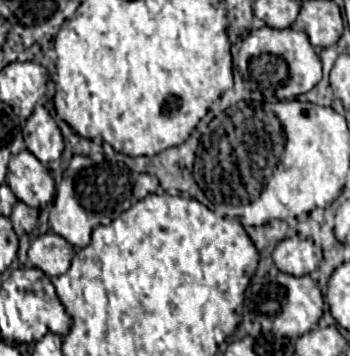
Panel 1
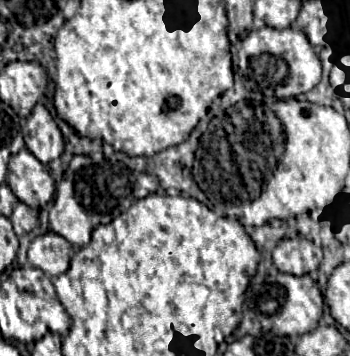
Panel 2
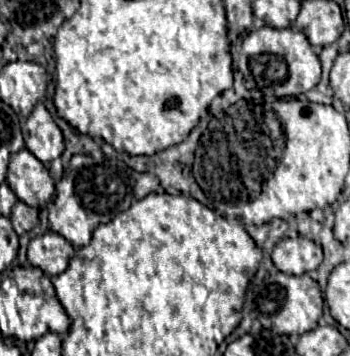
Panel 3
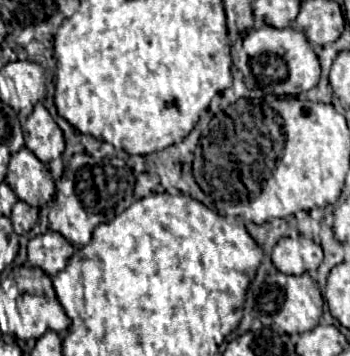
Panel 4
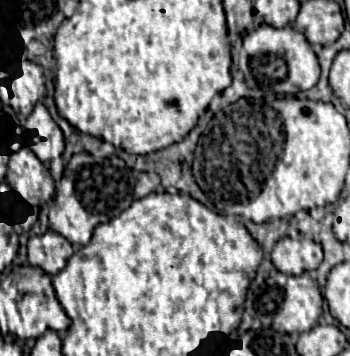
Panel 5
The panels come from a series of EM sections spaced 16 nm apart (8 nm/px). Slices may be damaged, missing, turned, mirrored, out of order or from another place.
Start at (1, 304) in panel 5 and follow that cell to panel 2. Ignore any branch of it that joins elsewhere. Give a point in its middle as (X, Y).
(26, 306)

